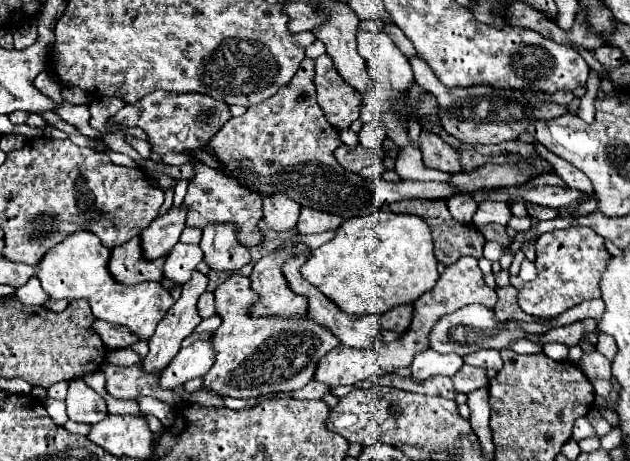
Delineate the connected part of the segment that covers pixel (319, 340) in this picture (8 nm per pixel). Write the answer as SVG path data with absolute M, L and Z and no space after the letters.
M232 273L222 285L216 287L216 313L222 317L222 325L216 329L214 335L214 349L216 349L216 361L212 369L204 375L204 385L230 397L258 397L264 393L282 393L282 391L296 391L302 389L306 383L312 381L314 371L318 367L318 361L340 345L340 339L334 337L334 333L320 323L310 321L308 315L302 319L282 319L274 315L260 315L252 317L250 307L256 303L256 295L250 287L250 277Z

